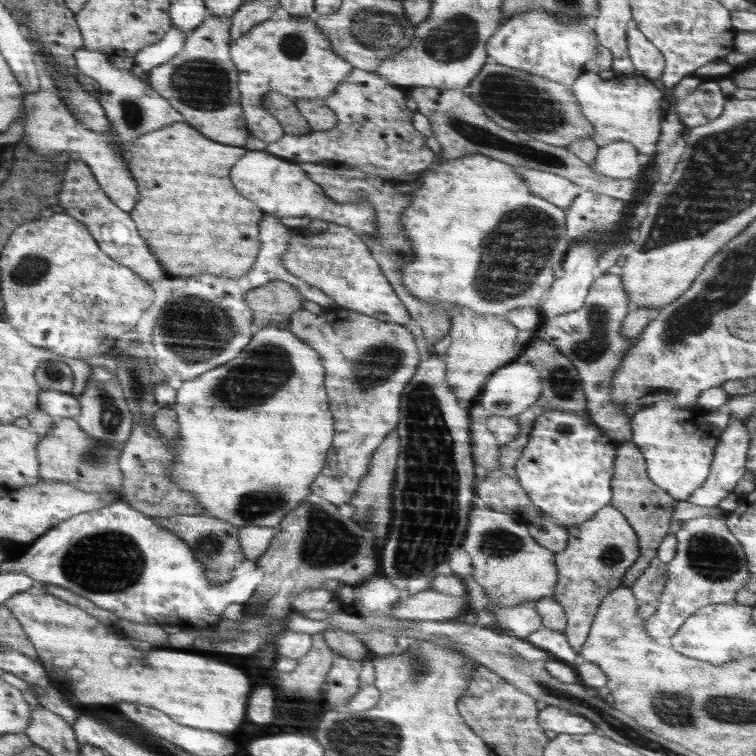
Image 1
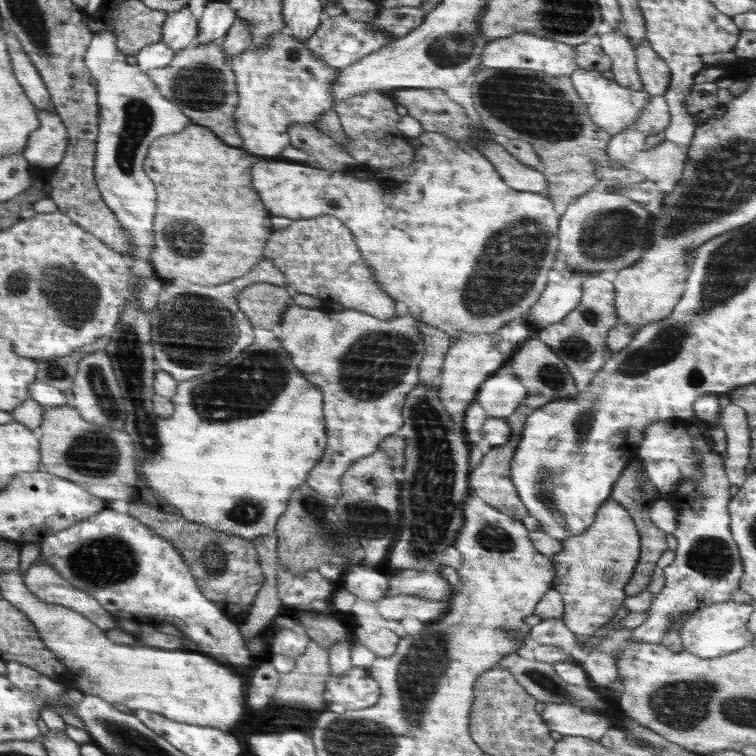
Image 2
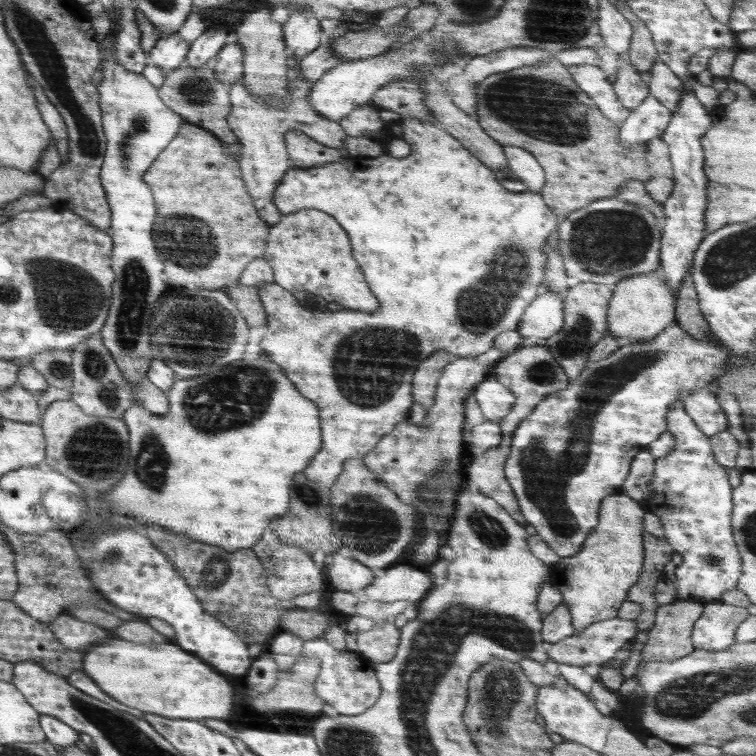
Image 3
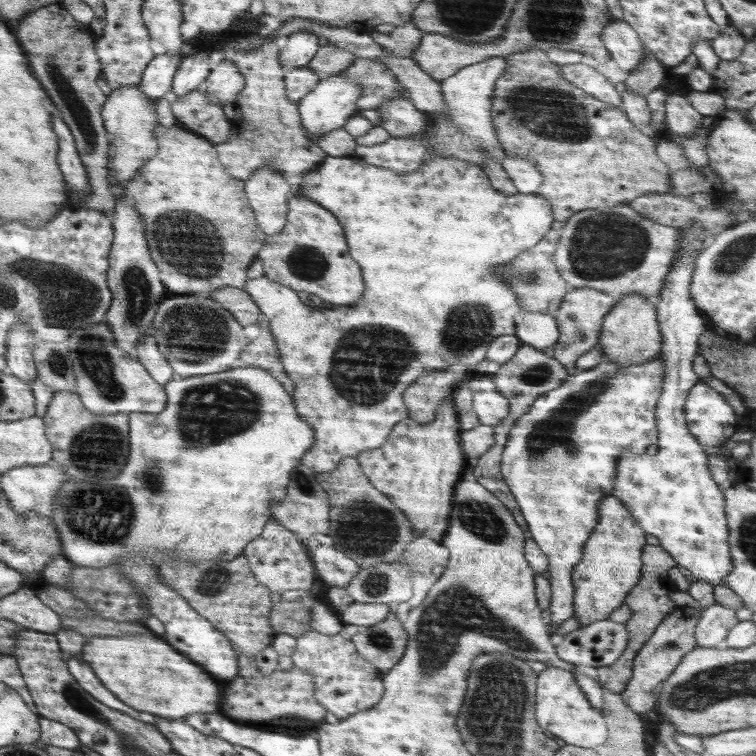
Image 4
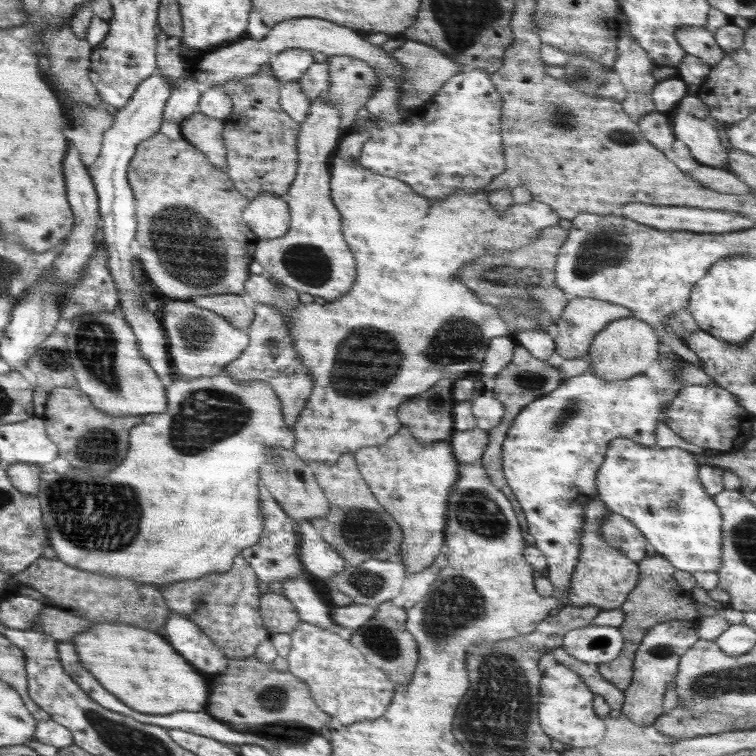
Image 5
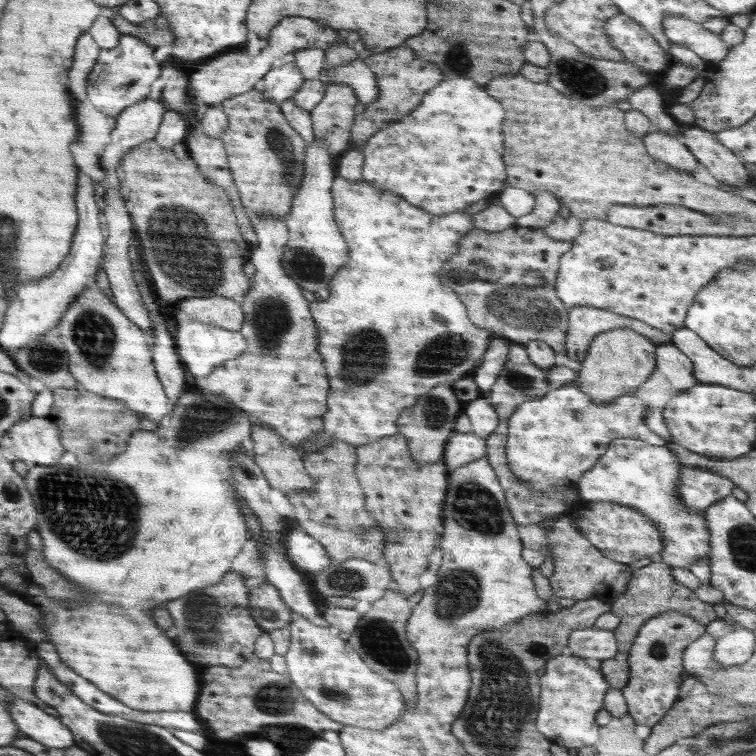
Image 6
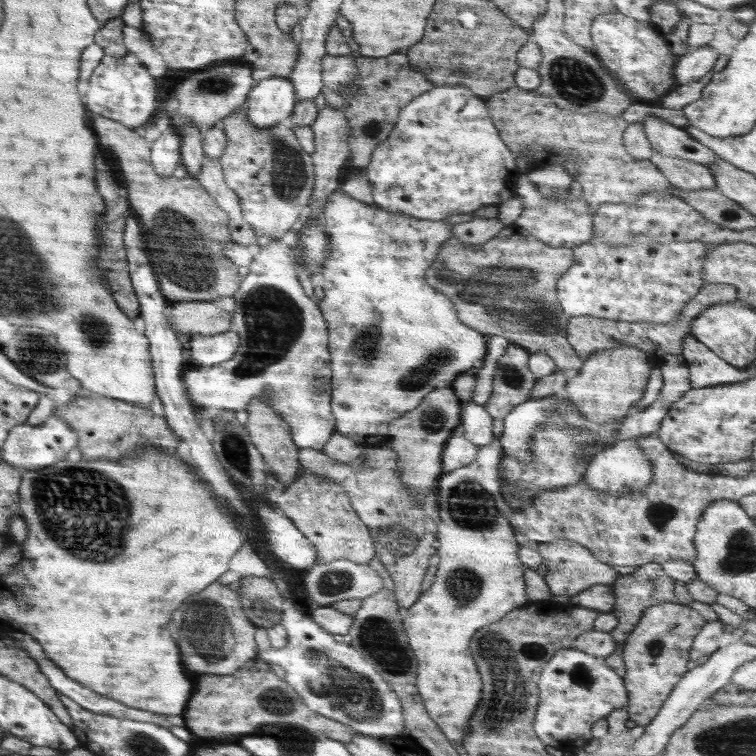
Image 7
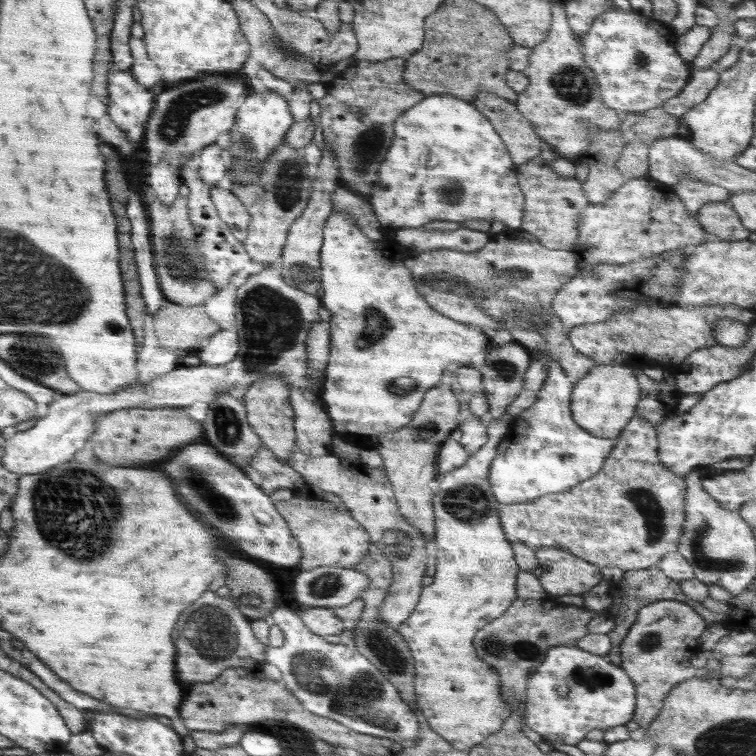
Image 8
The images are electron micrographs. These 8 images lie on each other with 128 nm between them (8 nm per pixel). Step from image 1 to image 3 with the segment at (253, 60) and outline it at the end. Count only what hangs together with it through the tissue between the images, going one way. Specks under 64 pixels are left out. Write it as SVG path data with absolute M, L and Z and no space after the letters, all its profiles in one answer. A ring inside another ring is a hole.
M297 64L293 70L289 70L290 88L288 88L287 98L289 99L287 101L282 101L278 96L270 96L268 100L260 100L260 98L252 96L250 90L244 88L244 78L240 78L236 84L232 84L230 89L232 107L228 113L227 123L241 144L238 162L242 180L254 200L258 216L269 227L278 224L283 217L280 209L276 207L276 203L272 203L272 198L274 198L276 186L280 184L280 180L284 178L287 170L292 168L290 156L286 152L284 134L294 129L300 130L328 148L342 149L344 149L344 138L349 136L338 122L326 120L324 116L320 116L312 110L312 106L306 100L310 89L312 89L312 84L299 74L297 66L299 65Z

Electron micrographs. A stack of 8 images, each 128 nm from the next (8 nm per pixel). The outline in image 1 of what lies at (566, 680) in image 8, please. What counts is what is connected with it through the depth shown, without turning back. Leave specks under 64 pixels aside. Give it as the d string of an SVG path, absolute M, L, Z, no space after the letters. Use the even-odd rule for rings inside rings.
M547 706L538 712L538 724L557 734L584 735L594 733L594 723L581 714L571 713L558 706Z

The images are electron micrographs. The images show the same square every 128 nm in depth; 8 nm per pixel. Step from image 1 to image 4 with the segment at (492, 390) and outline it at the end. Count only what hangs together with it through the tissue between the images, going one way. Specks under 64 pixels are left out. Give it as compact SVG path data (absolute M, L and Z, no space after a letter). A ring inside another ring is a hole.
M476 392L472 409L482 425L495 427L508 415L508 404L500 392Z

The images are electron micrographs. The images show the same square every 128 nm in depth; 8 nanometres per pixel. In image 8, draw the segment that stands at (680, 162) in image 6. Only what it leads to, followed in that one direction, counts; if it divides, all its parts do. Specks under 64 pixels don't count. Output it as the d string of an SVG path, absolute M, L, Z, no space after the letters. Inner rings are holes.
M682 178L678 184L674 184L673 190L682 199L692 218L697 218L700 208L708 202L727 202L730 200L731 191L723 186Z

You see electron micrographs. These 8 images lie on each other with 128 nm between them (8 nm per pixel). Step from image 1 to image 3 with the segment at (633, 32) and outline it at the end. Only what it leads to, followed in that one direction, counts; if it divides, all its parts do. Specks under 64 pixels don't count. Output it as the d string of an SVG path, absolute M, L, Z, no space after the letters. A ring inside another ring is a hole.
M662 61L656 63L646 80L649 94L660 100L674 114L674 108L682 98L682 79L673 74Z

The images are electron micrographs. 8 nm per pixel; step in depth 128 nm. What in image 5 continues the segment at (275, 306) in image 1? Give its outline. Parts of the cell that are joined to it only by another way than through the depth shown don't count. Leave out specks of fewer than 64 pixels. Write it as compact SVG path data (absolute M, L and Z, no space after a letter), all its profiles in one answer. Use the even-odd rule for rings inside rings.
M234 294L200 296L192 302L197 308L222 316L234 328L246 330L254 318L252 306L245 296Z

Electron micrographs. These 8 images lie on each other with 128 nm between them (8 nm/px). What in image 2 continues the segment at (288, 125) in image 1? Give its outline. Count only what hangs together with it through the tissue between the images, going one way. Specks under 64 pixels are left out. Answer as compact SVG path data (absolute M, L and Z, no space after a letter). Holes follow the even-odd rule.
M291 123L286 130L290 144L308 154L305 164L327 171L342 171L344 167L356 165L350 153L346 153L330 136L312 124Z

